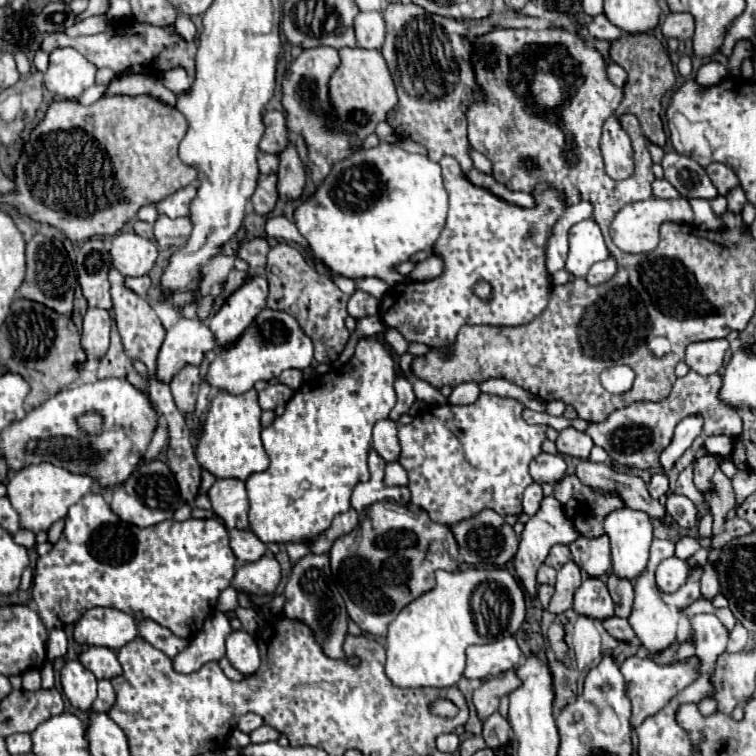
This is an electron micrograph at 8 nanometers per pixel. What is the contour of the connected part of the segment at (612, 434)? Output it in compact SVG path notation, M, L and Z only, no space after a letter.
M689 371L685 377L679 377L671 389L671 395L659 403L631 403L629 407L613 411L603 423L591 423L587 433L591 439L603 447L611 459L639 467L639 469L661 469L661 451L669 447L669 441L673 439L675 425L687 417L689 413L697 411L707 421L707 435L729 435L739 437L743 431L743 423L733 407L721 401L721 375L713 373L709 377L703 377L695 371Z

